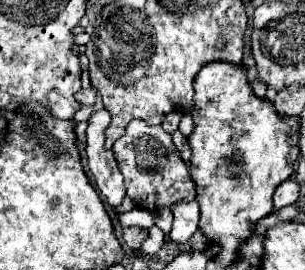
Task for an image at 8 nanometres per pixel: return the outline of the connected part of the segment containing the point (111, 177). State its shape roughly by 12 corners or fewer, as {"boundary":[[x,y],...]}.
{"boundary":[[110,111],[88,117],[86,153],[94,181],[110,207],[126,187],[116,155],[106,149]]}

